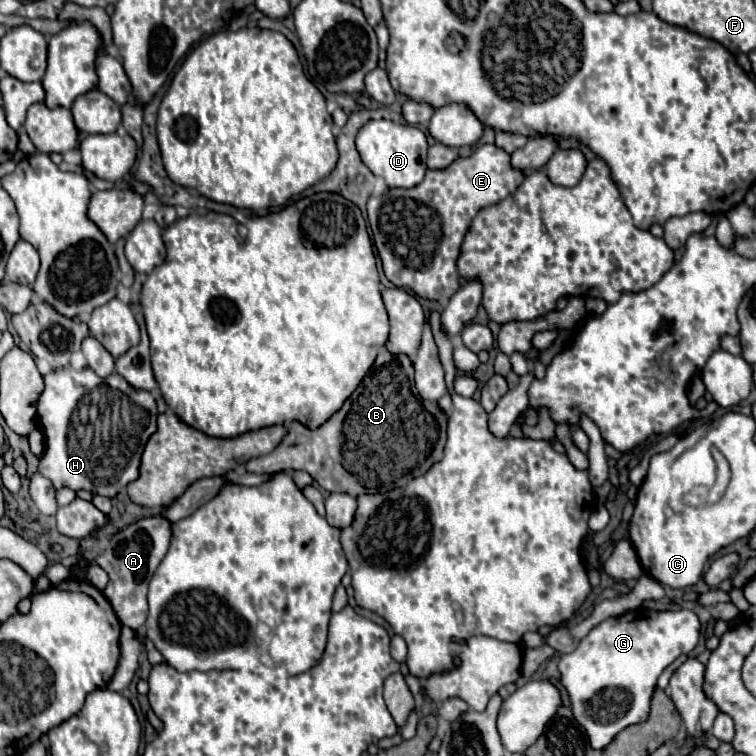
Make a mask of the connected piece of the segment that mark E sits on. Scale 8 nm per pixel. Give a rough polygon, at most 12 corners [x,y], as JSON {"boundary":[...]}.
{"boundary":[[483,144],[415,188],[367,202],[385,276],[419,298],[459,290],[479,210],[525,172]]}

